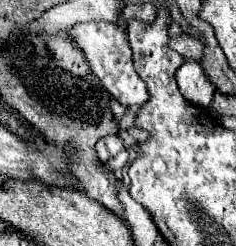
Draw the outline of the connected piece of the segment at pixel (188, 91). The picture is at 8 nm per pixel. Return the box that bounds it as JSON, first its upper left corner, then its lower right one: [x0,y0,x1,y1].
[175,60,215,108]

